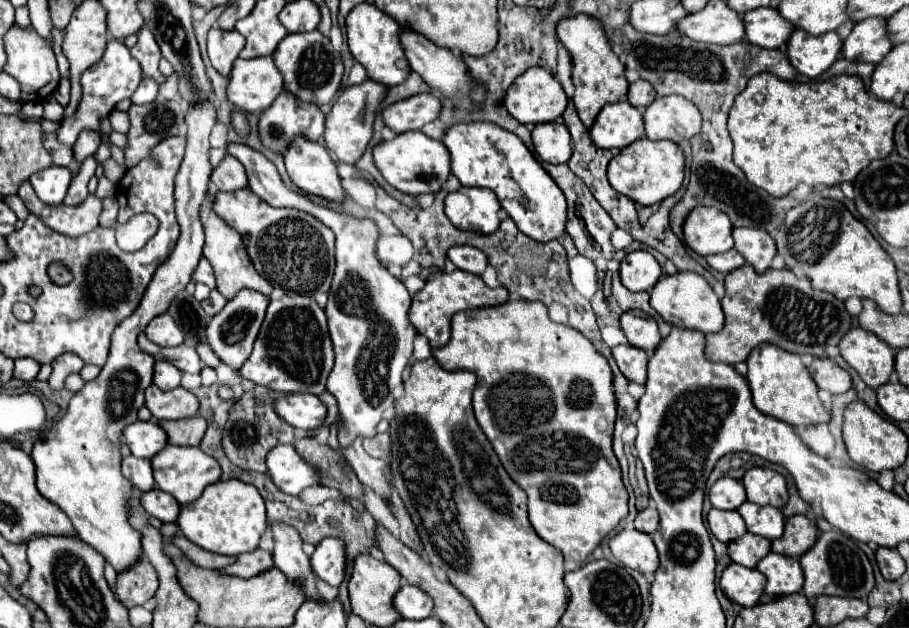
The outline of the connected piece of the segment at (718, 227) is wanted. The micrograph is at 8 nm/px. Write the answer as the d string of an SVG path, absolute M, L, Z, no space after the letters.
M696 207L684 223L684 241L702 257L730 251L734 247L732 221L718 209Z

